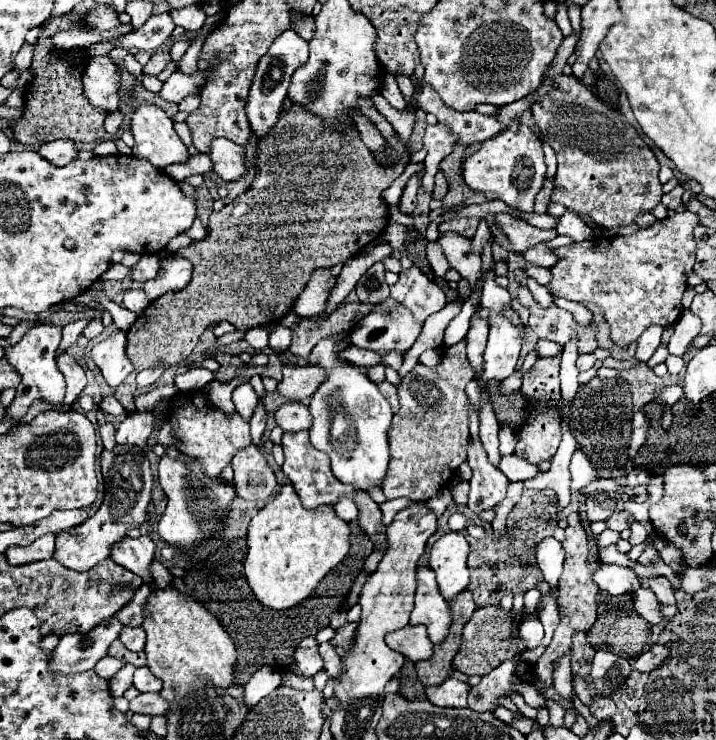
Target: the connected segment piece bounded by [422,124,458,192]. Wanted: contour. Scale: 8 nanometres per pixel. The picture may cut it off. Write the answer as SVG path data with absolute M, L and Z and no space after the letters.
M444 124L427 126L423 137L423 147L428 150L428 156L424 160L426 170L422 176L422 186L426 192L434 190L434 176L438 172L438 166L454 150L456 142L458 142L458 138L452 136Z

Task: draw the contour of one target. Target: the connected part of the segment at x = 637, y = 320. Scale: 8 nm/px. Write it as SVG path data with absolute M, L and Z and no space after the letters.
M678 210L672 216L648 226L640 228L630 236L596 236L586 242L574 242L570 246L562 246L556 250L560 260L556 266L552 266L552 284L550 292L554 296L576 300L576 302L594 302L598 304L606 320L612 328L612 340L618 346L628 346L630 342L636 342L640 334L652 326L672 326L680 314L682 314L682 294L688 288L688 274L694 266L694 252L696 252L696 240L694 240L694 228L700 224L698 216L688 210Z

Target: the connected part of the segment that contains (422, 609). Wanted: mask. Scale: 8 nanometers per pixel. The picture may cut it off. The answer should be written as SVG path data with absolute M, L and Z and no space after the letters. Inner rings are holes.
M418 568L416 582L418 588L410 624L424 624L432 644L440 644L446 638L446 632L450 632L450 604L438 592L436 578L430 568Z

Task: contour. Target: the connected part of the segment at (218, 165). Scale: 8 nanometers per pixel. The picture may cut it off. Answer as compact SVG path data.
M226 138L212 142L210 158L214 162L214 172L224 182L236 182L246 174L246 152L242 146L232 144Z

